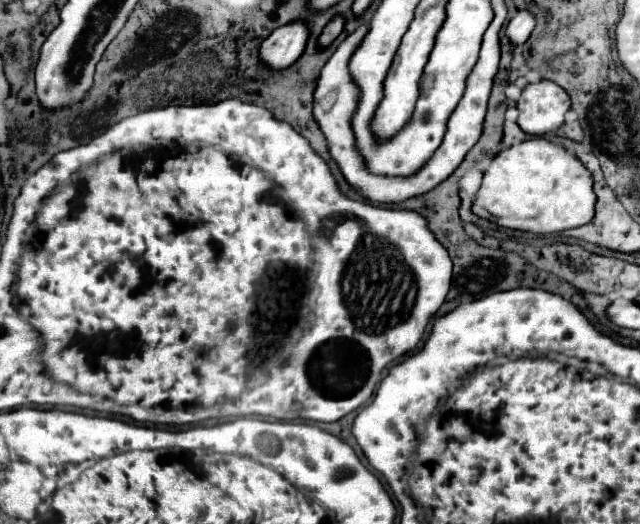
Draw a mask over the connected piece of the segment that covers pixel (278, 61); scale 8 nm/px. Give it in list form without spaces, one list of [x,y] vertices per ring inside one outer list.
[[[296,19],[288,25],[278,27],[270,37],[262,41],[260,55],[262,61],[270,67],[290,67],[306,47],[306,41],[310,37],[310,27],[304,19]]]

